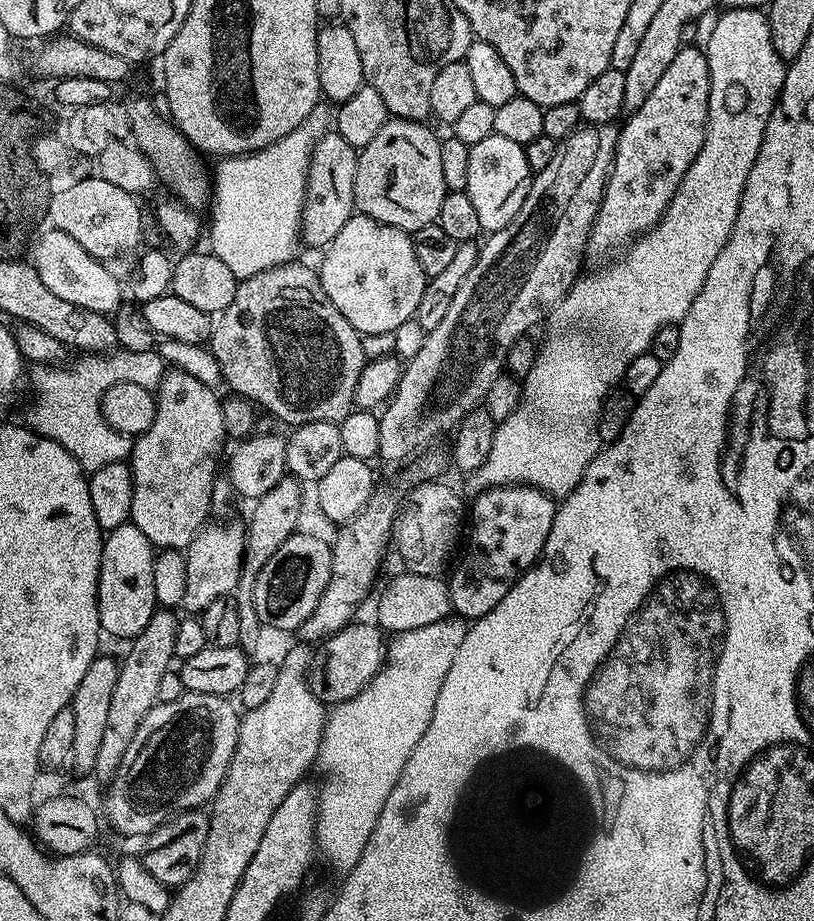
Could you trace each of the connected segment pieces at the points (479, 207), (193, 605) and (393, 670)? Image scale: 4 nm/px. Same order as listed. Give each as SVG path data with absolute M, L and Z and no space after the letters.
M493 134L490 138L482 138L482 142L471 145L468 153L470 163L466 173L466 191L474 205L474 211L478 213L481 229L491 234L510 226L514 214L522 210L522 202L526 202L526 194L534 175L530 170L530 162L526 162L524 145Z
M212 522L200 529L186 549L186 598L182 605L188 614L203 614L210 602L231 597L240 577L246 528L243 523Z
M462 619L459 624L438 621L395 633L387 641L386 659L378 675L354 698L335 705L327 713L318 768L328 777L324 780L324 789L321 787L318 792L316 842L323 859L325 856L340 874L346 874L358 858L362 858L362 850L366 842L370 842L370 834L378 822L378 814L382 814L382 806L386 806L386 798L390 798L390 790L394 790L394 782L398 782L410 754L414 754L414 746L418 746L422 734L426 734L430 726L430 718L434 718L438 690L442 690L442 681L450 671L454 654L458 654L458 646L462 646L462 638L466 638L468 629L469 625Z

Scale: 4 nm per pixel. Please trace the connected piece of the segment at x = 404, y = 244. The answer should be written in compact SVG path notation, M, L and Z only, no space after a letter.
M354 214L338 230L338 238L323 249L324 256L318 263L318 275L322 282L322 290L326 290L326 298L334 302L338 314L354 326L354 330L364 336L377 336L387 332L399 333L399 328L407 320L411 321L418 310L418 302L422 302L422 290L426 290L429 277L424 275L422 265L418 263L418 254L414 254L414 242L409 233L394 226L386 226L369 216Z

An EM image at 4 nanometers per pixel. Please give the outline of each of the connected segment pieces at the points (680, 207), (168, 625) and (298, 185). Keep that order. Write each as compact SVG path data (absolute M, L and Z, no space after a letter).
M729 8L721 11L721 13L721 16L716 20L716 25L712 28L712 33L708 36L708 48L706 47L712 81L710 82L710 94L708 95L708 125L704 135L704 145L698 154L698 158L694 158L690 170L686 170L686 174L682 178L670 206L664 211L664 217L649 232L636 237L627 251L620 254L625 254L625 256L617 255L615 257L617 260L614 261L615 259L613 259L611 262L605 263L601 267L605 267L601 272L592 272L589 276L588 273L581 275L580 279L576 281L576 285L565 294L562 302L551 313L546 324L548 329L544 332L544 344L542 340L536 354L534 370L530 370L528 377L522 381L518 410L514 410L514 414L510 414L510 418L497 423L494 446L490 446L490 454L482 462L482 466L478 471L471 473L470 480L477 484L477 489L483 490L493 486L520 484L547 492L553 498L563 498L571 494L574 486L578 486L582 474L586 474L586 466L590 466L592 459L600 453L602 441L598 434L598 414L605 396L610 395L613 388L623 381L626 366L630 366L630 362L634 362L634 358L638 358L640 354L651 349L655 335L658 334L660 328L668 325L679 325L690 310L690 306L694 306L694 298L698 298L698 294L702 290L702 284L706 282L706 274L710 274L710 266L714 266L714 258L718 258L718 254L722 254L722 246L726 246L726 242L734 230L734 222L738 218L738 208L742 202L742 190L746 186L746 178L750 178L750 170L760 153L762 138L766 134L766 122L770 122L770 114L776 109L776 100L780 97L780 91L784 85L786 62L780 57L778 50L774 50L774 42L770 38L768 17L761 9Z
M157 610L150 622L145 628L131 637L128 648L128 657L122 660L120 664L120 673L118 674L118 682L114 685L114 695L110 698L110 710L106 717L106 727L102 729L102 742L98 746L98 758L94 775L103 782L110 782L116 777L118 766L122 762L122 758L126 754L126 749L130 747L130 742L134 742L134 734L138 734L138 726L142 726L142 718L146 718L146 714L150 714L150 710L158 702L158 685L160 680L173 667L176 655L174 654L174 634L178 634L178 626L180 620L177 613L172 610Z
M318 106L313 110L303 122L294 130L290 130L290 134L286 134L286 138L278 138L278 142L274 142L270 146L266 146L257 152L247 152L244 156L225 156L219 161L220 164L211 173L212 195L210 197L210 213L212 212L212 244L210 250L218 258L222 258L222 262L226 262L226 266L230 266L230 270L236 275L237 281L250 278L254 274L258 274L262 270L270 270L276 264L291 264L297 259L296 251L302 248L302 217L304 215L304 205L306 203L306 193L308 190L308 167L312 164L312 152L316 148L316 142L321 140L330 128L330 112L324 109L324 106Z

